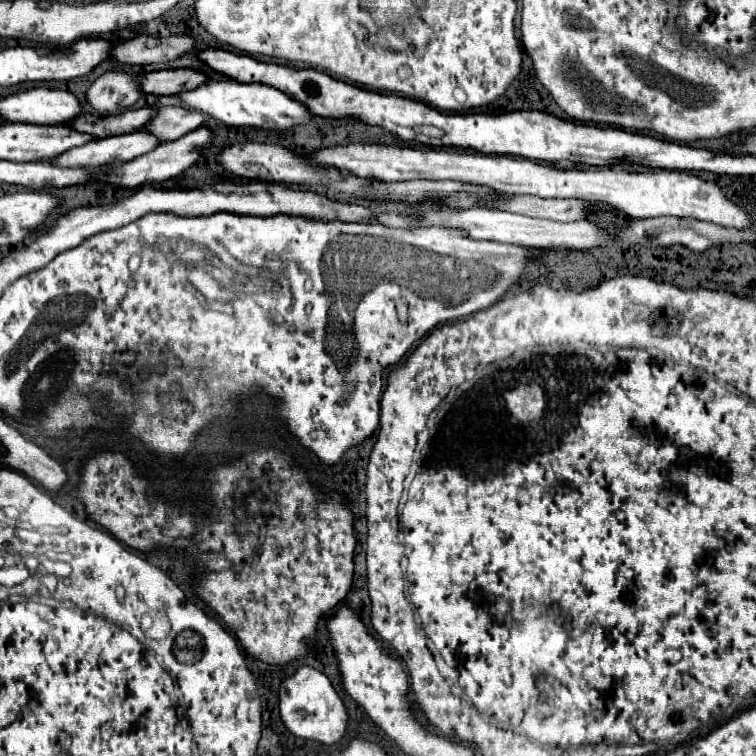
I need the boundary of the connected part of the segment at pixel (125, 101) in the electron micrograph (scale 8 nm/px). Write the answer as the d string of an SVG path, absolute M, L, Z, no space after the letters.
M108 71L98 77L90 89L86 91L86 101L100 117L118 115L124 109L130 109L142 91L138 87L138 79L132 73L124 71Z

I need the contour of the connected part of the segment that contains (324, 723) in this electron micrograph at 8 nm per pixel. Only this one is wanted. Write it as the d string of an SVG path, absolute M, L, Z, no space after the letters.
M300 665L292 673L292 677L282 679L280 689L278 689L278 699L280 699L280 705L278 705L280 719L286 725L286 729L294 733L296 737L312 739L324 745L334 745L344 737L348 713L342 699L338 697L330 679L324 673L308 665Z

